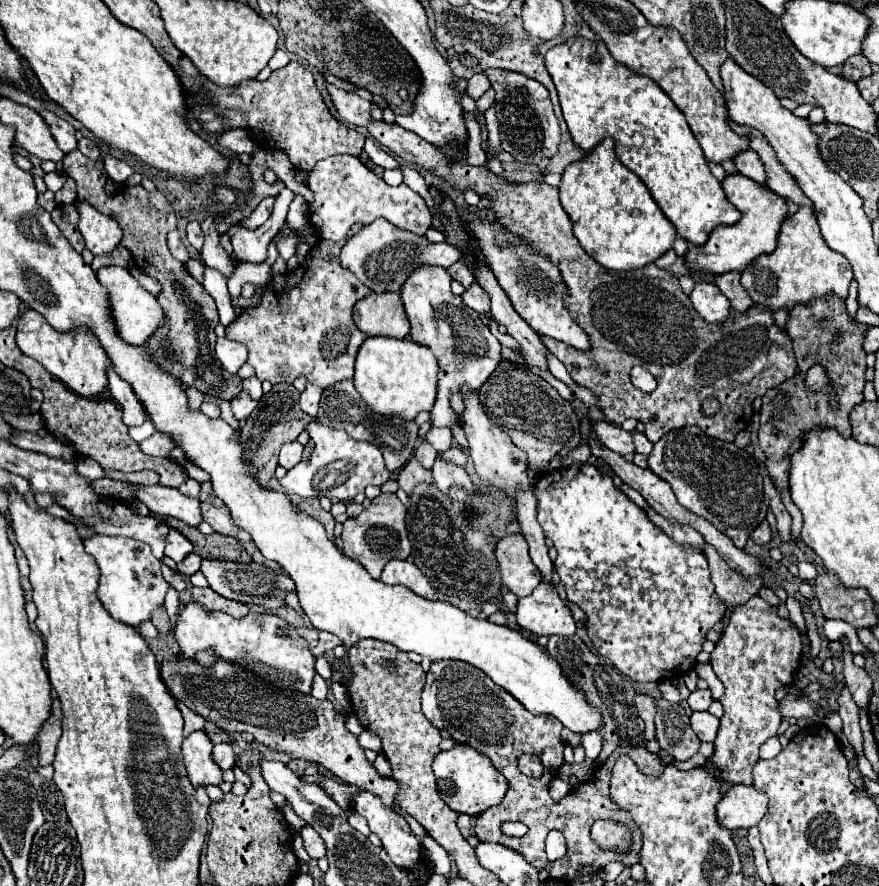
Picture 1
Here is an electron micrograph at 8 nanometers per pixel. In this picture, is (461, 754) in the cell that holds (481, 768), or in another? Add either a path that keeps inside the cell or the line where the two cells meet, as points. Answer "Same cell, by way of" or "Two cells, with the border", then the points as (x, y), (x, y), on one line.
Same cell, by way of (468, 765)

